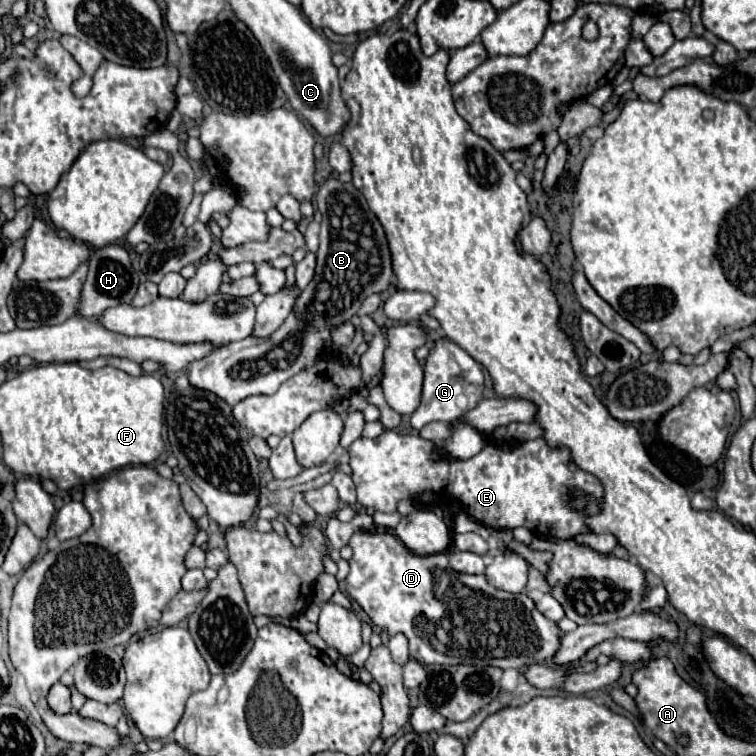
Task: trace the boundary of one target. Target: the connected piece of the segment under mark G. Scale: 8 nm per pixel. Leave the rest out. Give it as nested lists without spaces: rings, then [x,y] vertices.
[[[440,337],[434,341],[434,347],[430,349],[430,355],[426,357],[424,365],[424,389],[422,389],[422,403],[412,413],[410,425],[412,429],[422,429],[428,423],[434,421],[456,421],[466,411],[476,407],[476,403],[482,399],[484,391],[484,373],[482,365],[472,359],[460,345],[454,341]]]

